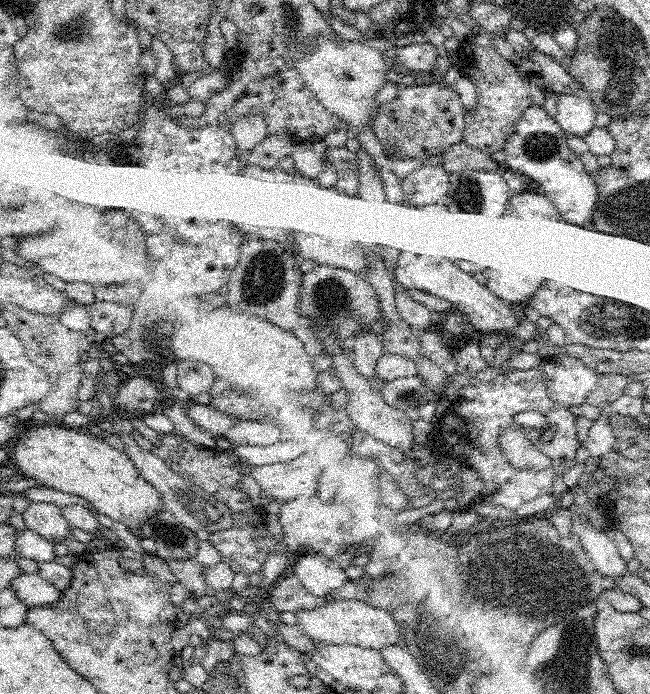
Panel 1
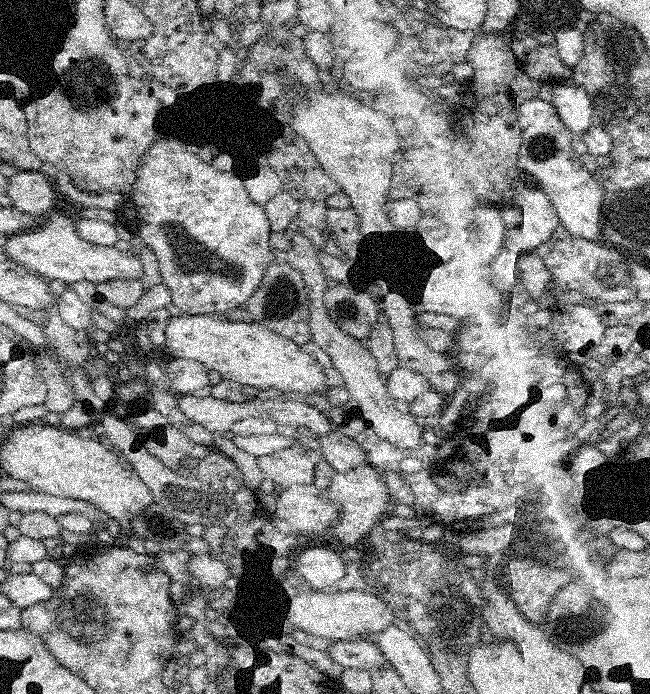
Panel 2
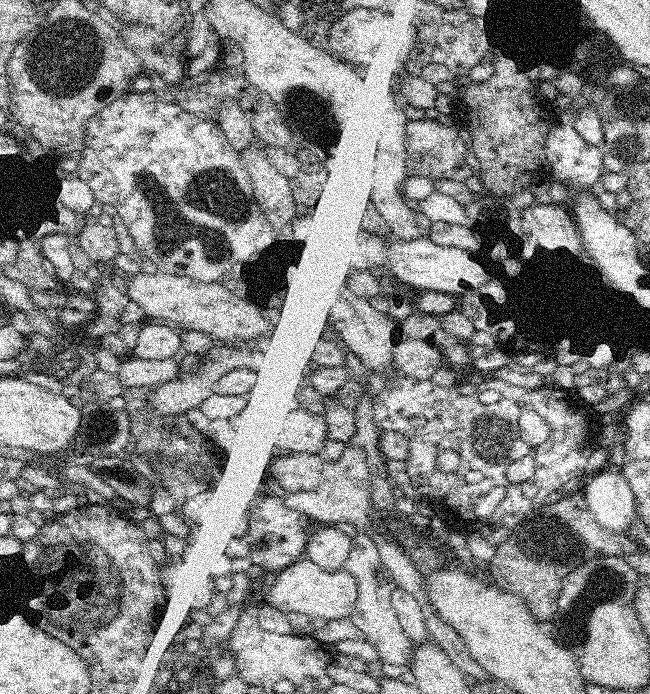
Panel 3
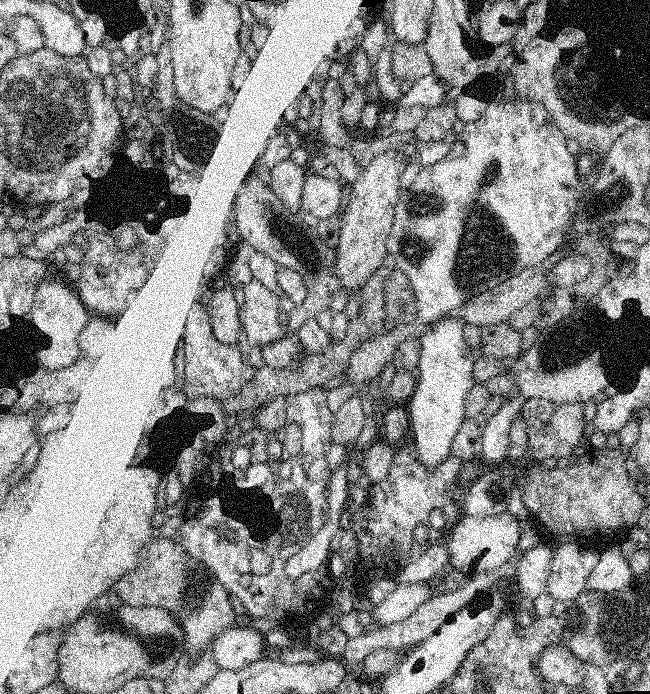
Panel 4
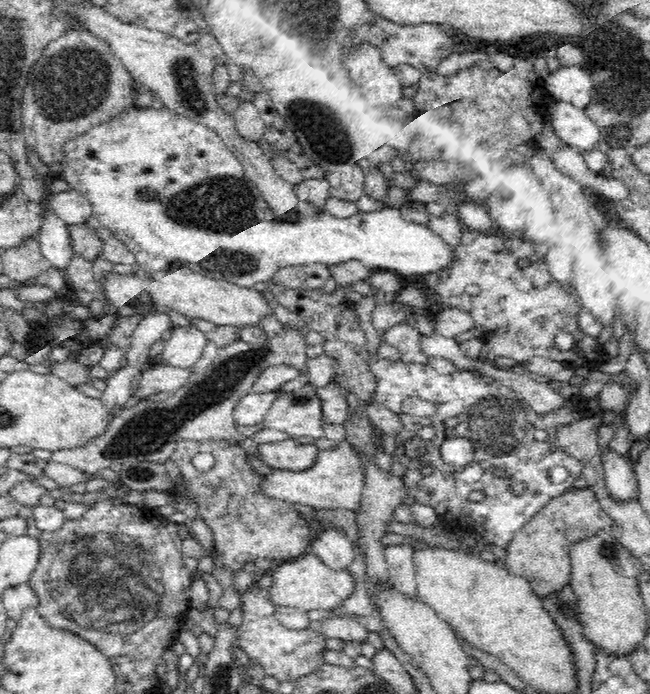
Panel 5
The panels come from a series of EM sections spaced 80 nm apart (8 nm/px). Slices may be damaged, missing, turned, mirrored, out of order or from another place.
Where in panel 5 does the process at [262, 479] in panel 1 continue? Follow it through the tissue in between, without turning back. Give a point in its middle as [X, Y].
[300, 414]

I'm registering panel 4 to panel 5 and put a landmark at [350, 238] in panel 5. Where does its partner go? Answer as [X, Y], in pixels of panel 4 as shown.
[444, 344]

